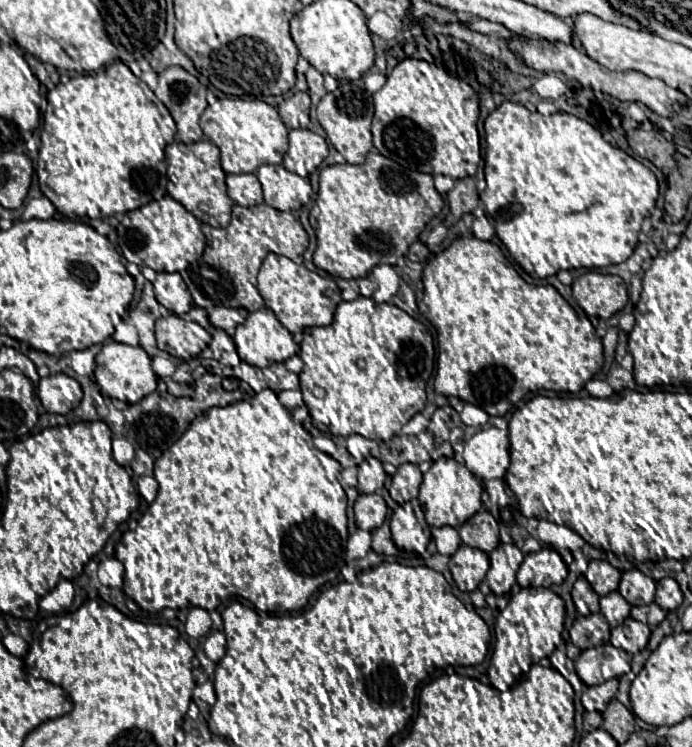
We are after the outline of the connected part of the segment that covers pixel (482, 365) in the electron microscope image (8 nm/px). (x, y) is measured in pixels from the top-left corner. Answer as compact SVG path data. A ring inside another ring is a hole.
M472 235L456 239L426 263L422 281L424 297L418 301L418 309L438 331L438 373L434 389L444 397L458 397L492 417L504 417L528 393L542 389L578 393L602 369L602 339L588 318L578 316L552 285L528 285L500 247L490 241L480 241Z

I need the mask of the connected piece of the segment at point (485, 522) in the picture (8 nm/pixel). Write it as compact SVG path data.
M478 511L470 521L466 521L464 525L458 527L458 533L462 537L462 541L470 547L478 547L486 553L490 553L498 543L498 523L496 519L488 513L488 511Z

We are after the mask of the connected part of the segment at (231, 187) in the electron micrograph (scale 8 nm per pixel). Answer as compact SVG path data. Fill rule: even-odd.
M226 175L228 195L236 205L254 207L264 201L262 187L256 175Z

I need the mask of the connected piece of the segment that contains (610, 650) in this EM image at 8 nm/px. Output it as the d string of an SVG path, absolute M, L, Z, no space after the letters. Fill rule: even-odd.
M606 643L600 647L584 649L576 659L576 673L586 685L598 685L608 679L618 679L630 671L628 659L620 649Z

